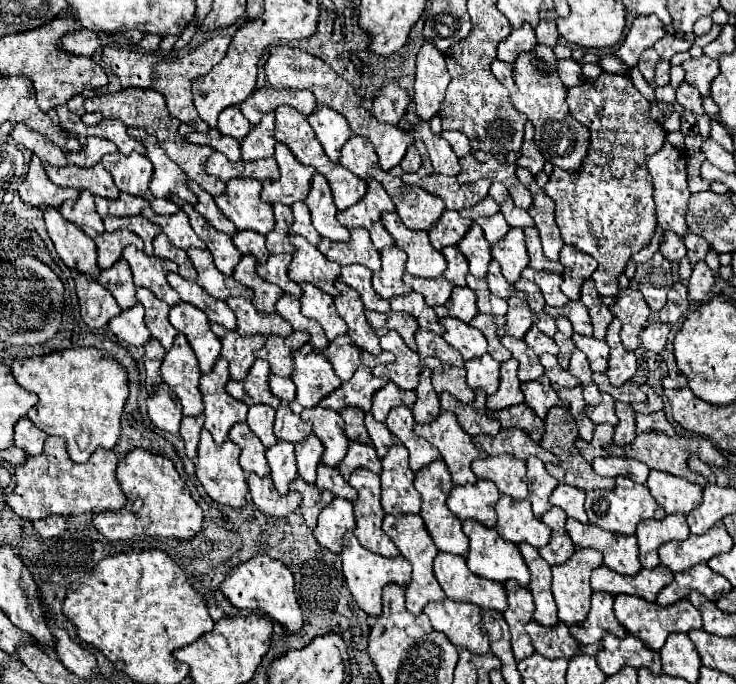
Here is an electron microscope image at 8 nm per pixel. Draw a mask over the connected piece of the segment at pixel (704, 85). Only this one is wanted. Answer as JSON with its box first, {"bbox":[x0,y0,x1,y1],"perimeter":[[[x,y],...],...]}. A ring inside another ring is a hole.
{"bbox":[681,56,719,96],"perimeter":[[[701,56],[701,58],[689,58],[681,62],[681,68],[685,70],[685,82],[695,86],[701,92],[701,96],[707,96],[713,78],[719,72],[719,62]]]}

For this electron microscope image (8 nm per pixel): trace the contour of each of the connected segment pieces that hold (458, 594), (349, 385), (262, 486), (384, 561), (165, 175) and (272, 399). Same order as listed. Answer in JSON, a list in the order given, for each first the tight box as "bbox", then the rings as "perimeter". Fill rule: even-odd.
[{"bbox":[433,552,507,612],"perimeter":[[[439,552],[433,562],[433,572],[449,600],[471,602],[477,604],[481,610],[505,612],[507,600],[503,584],[473,576],[469,568],[465,568],[463,556]]]},{"bbox":[319,368,387,412],"perimeter":[[[357,368],[353,378],[343,382],[329,396],[325,396],[325,400],[321,400],[319,406],[331,408],[335,412],[339,412],[341,408],[347,408],[347,406],[355,406],[355,408],[361,408],[363,412],[369,412],[373,394],[379,388],[383,388],[385,384],[387,384],[387,380],[385,378],[375,378],[369,368]]]},{"bbox":[247,474,301,518],"perimeter":[[[249,474],[247,484],[249,484],[249,492],[251,492],[255,508],[259,512],[263,512],[265,516],[287,518],[301,504],[299,492],[289,492],[287,496],[277,496],[277,490],[273,488],[273,482],[269,476],[261,478],[261,476]]]},{"bbox":[341,532,411,616],"perimeter":[[[347,532],[343,538],[341,560],[343,560],[343,576],[347,582],[347,588],[349,588],[351,596],[355,598],[355,602],[359,604],[359,608],[369,616],[381,616],[381,590],[385,584],[407,586],[411,580],[411,568],[409,568],[409,564],[405,564],[405,560],[401,560],[399,556],[389,560],[389,558],[377,556],[369,550],[361,548],[361,544],[357,542],[353,532]]]},{"bbox":[129,128,197,204],"perimeter":[[[129,128],[131,136],[137,136],[147,148],[147,158],[153,162],[153,180],[151,180],[151,192],[155,198],[167,198],[167,196],[179,196],[181,200],[189,204],[197,204],[197,196],[187,188],[187,174],[169,160],[169,156],[163,152],[163,148],[157,144],[155,136],[149,136],[147,132],[139,128]]]},{"bbox":[227,360,279,408],"perimeter":[[[255,360],[247,378],[243,382],[235,382],[231,380],[227,384],[227,392],[247,404],[247,406],[253,406],[253,404],[267,404],[271,408],[279,408],[279,400],[277,396],[273,396],[273,392],[269,390],[269,364],[265,360]]]}]

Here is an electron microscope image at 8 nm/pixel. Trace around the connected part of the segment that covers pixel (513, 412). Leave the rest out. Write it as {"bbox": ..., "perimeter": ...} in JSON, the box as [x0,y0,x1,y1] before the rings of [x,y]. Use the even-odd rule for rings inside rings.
{"bbox":[491,404,543,442],"perimeter":[[[519,404],[519,406],[513,406],[513,408],[503,408],[501,412],[491,412],[491,418],[493,420],[499,420],[501,422],[501,428],[521,428],[525,430],[531,440],[539,442],[541,436],[543,436],[543,420],[525,404]],[[533,426],[535,426],[535,432],[533,432]]]}

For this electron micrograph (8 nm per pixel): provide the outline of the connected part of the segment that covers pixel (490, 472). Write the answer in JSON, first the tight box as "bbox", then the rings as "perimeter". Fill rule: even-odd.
{"bbox":[471,456,529,500],"perimeter":[[[491,456],[475,460],[471,470],[479,480],[491,480],[505,496],[515,500],[525,500],[529,496],[523,460],[513,460],[513,456]]]}

